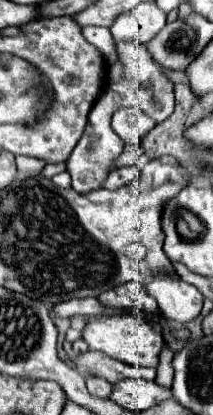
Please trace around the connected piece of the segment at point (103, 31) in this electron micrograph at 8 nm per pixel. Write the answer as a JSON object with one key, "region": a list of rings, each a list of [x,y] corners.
{"region":[[[88,25],[88,27],[82,29],[82,35],[84,35],[92,45],[96,45],[104,55],[108,55],[108,59],[116,57],[114,39],[112,39],[108,27],[94,27],[94,25]]]}

